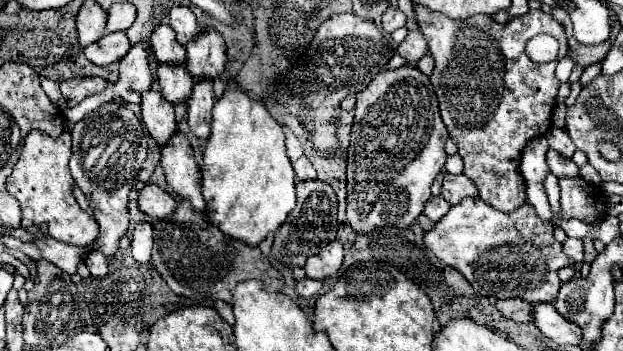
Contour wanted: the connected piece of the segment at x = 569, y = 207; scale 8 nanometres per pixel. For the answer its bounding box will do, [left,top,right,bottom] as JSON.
[560,177,606,223]

